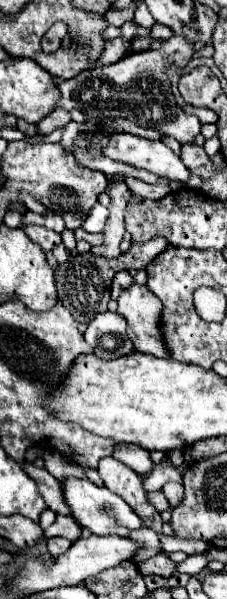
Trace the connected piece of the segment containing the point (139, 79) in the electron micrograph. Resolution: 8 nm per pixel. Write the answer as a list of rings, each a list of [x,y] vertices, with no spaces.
[[[173,34],[167,40],[167,44],[163,44],[159,50],[131,52],[111,66],[85,70],[79,76],[61,82],[59,108],[79,110],[87,118],[93,118],[93,116],[127,118],[127,120],[133,120],[137,126],[153,128],[167,136],[173,136],[181,144],[193,142],[193,138],[199,134],[201,124],[197,116],[185,114],[179,108],[179,104],[175,102],[175,96],[171,94],[171,80],[165,76],[167,64],[183,68],[187,66],[191,56],[193,56],[193,44],[187,42],[183,36]]]

